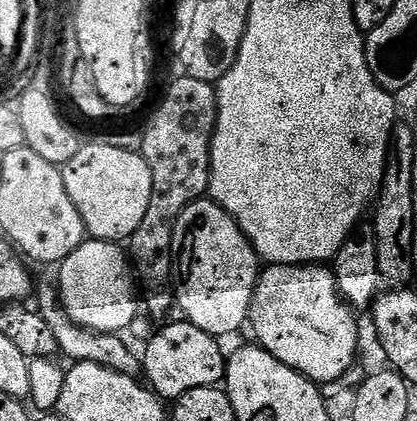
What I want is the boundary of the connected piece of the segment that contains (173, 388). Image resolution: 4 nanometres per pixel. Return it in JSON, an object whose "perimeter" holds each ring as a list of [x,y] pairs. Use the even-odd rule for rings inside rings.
{"perimeter":[[[179,321],[164,327],[142,350],[142,375],[147,386],[155,391],[164,401],[175,401],[182,393],[190,393],[190,389],[215,387],[226,379],[226,351],[220,348],[221,340],[215,335],[198,329],[193,323]]]}

